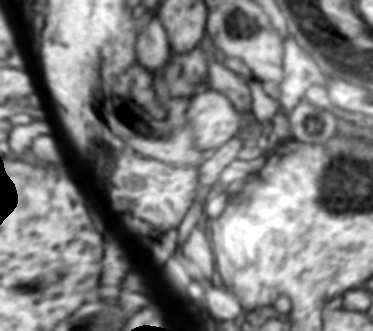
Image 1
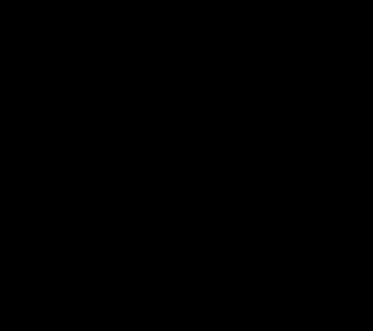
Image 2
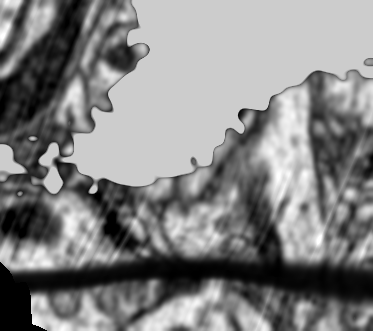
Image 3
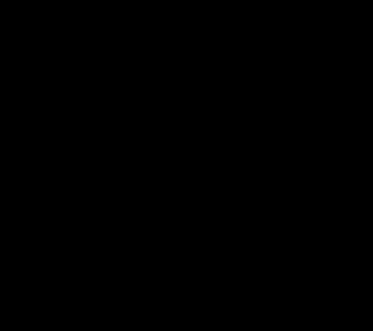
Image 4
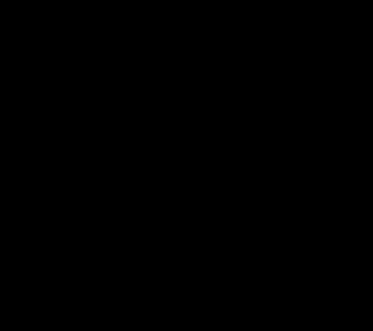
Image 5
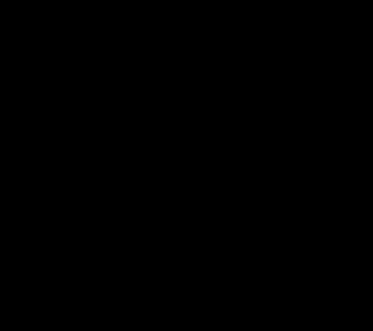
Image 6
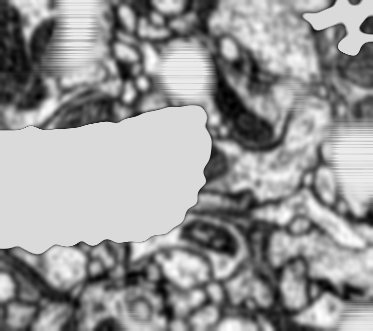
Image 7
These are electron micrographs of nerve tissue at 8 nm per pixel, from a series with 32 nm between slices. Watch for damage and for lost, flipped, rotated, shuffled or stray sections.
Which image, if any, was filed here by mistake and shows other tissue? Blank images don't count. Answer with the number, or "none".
7

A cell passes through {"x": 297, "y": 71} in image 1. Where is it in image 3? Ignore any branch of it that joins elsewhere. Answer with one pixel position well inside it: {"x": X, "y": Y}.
{"x": 72, "y": 114}

